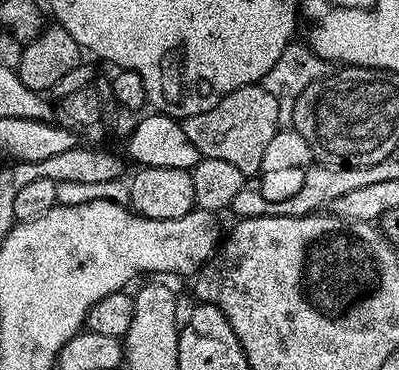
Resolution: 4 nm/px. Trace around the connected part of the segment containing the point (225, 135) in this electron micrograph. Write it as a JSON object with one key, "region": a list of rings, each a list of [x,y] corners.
{"region":[[[261,85],[237,89],[217,101],[213,109],[190,115],[182,120],[181,124],[202,158],[229,161],[229,165],[237,165],[237,169],[241,169],[247,177],[251,177],[254,171],[263,171],[265,149],[269,146],[269,141],[273,141],[273,137],[281,130],[277,101],[273,93],[269,93]]]}

